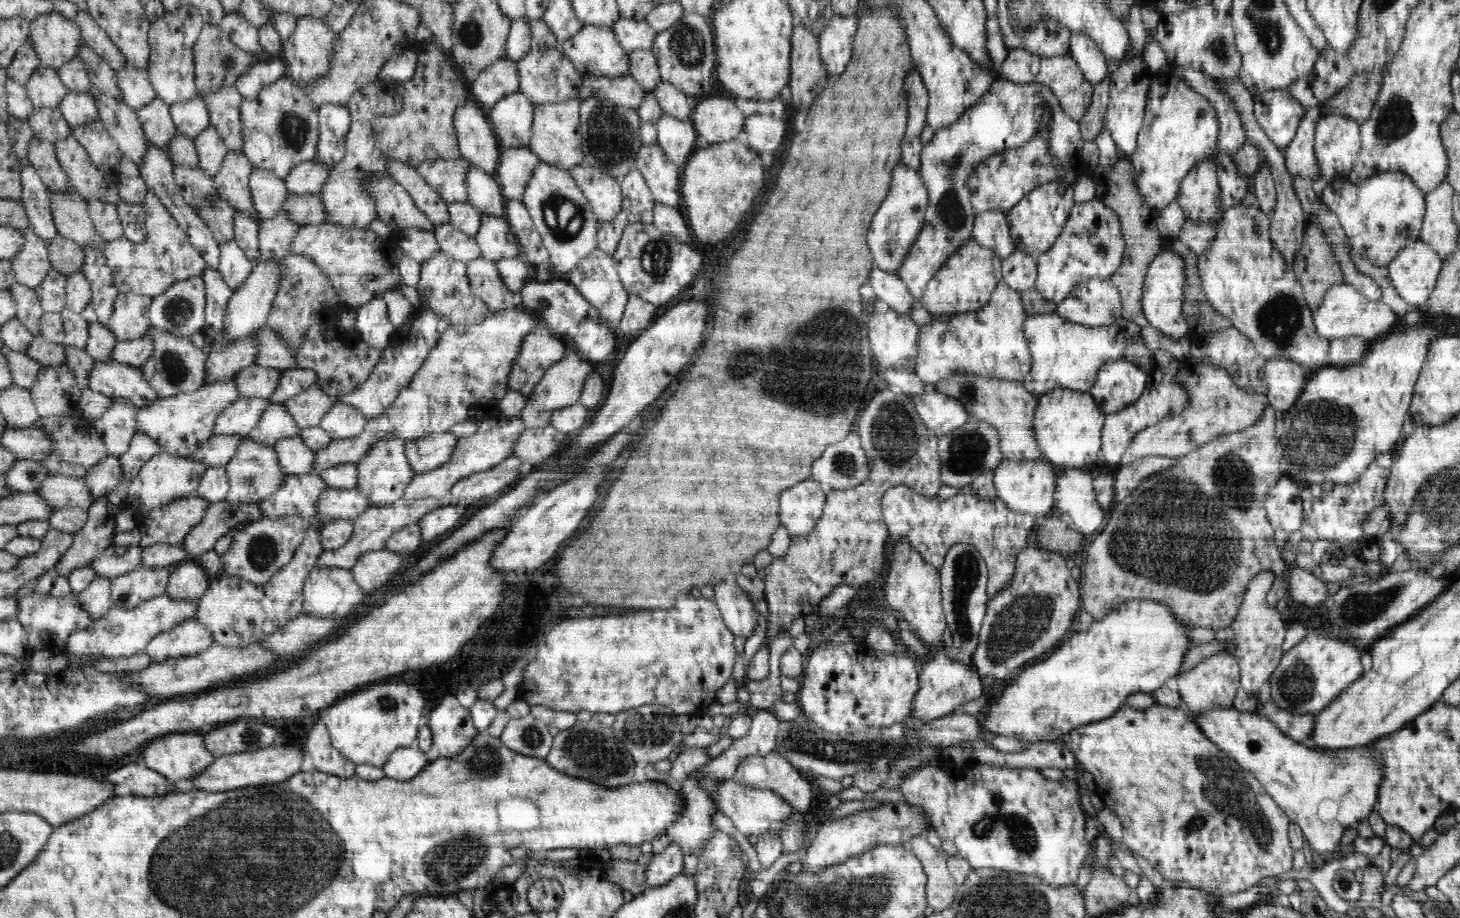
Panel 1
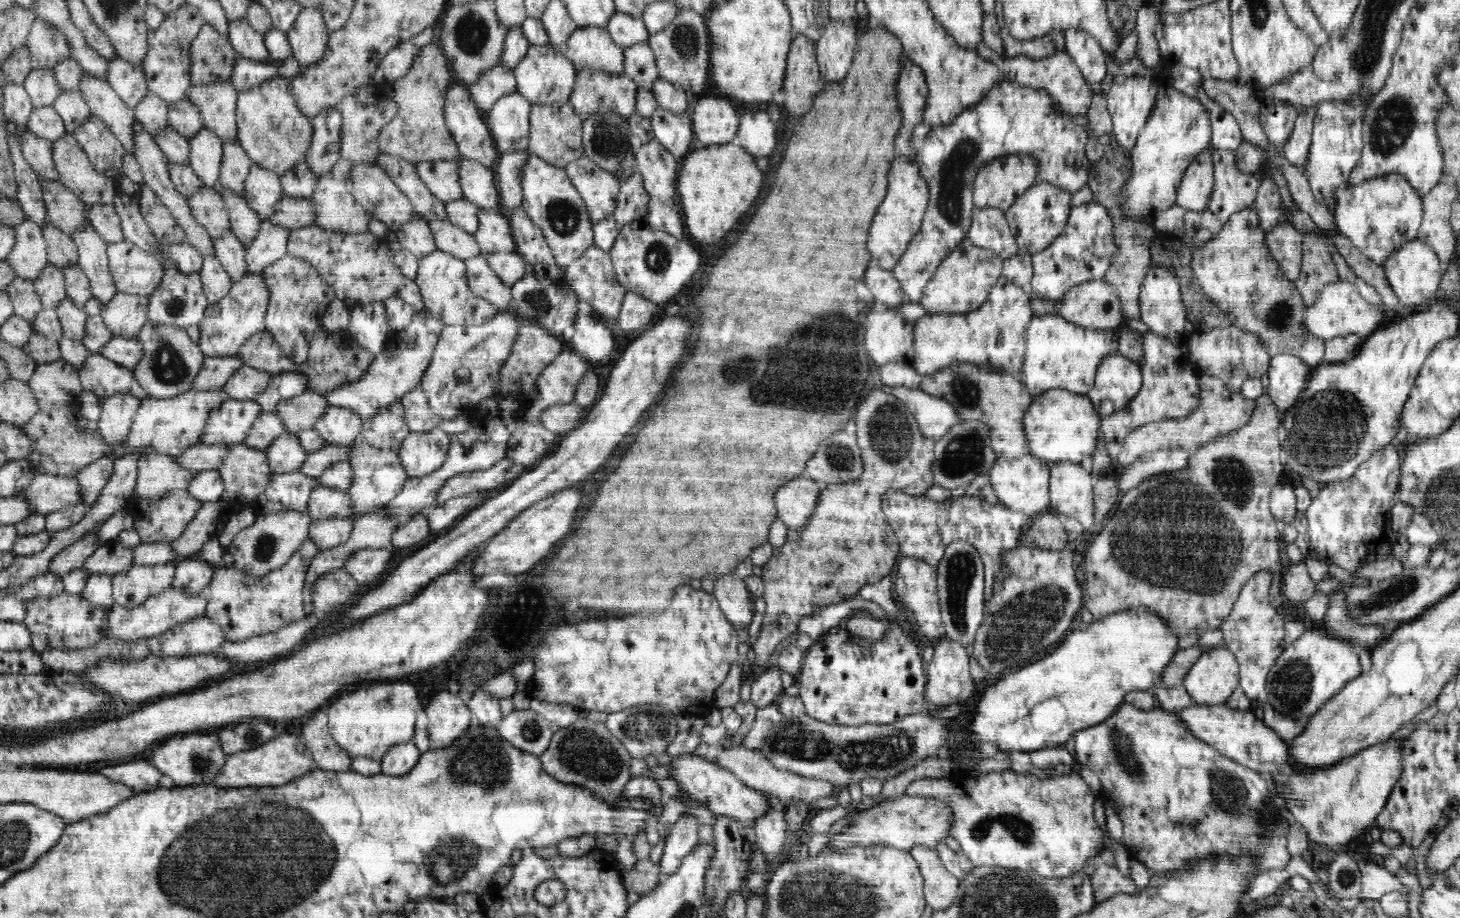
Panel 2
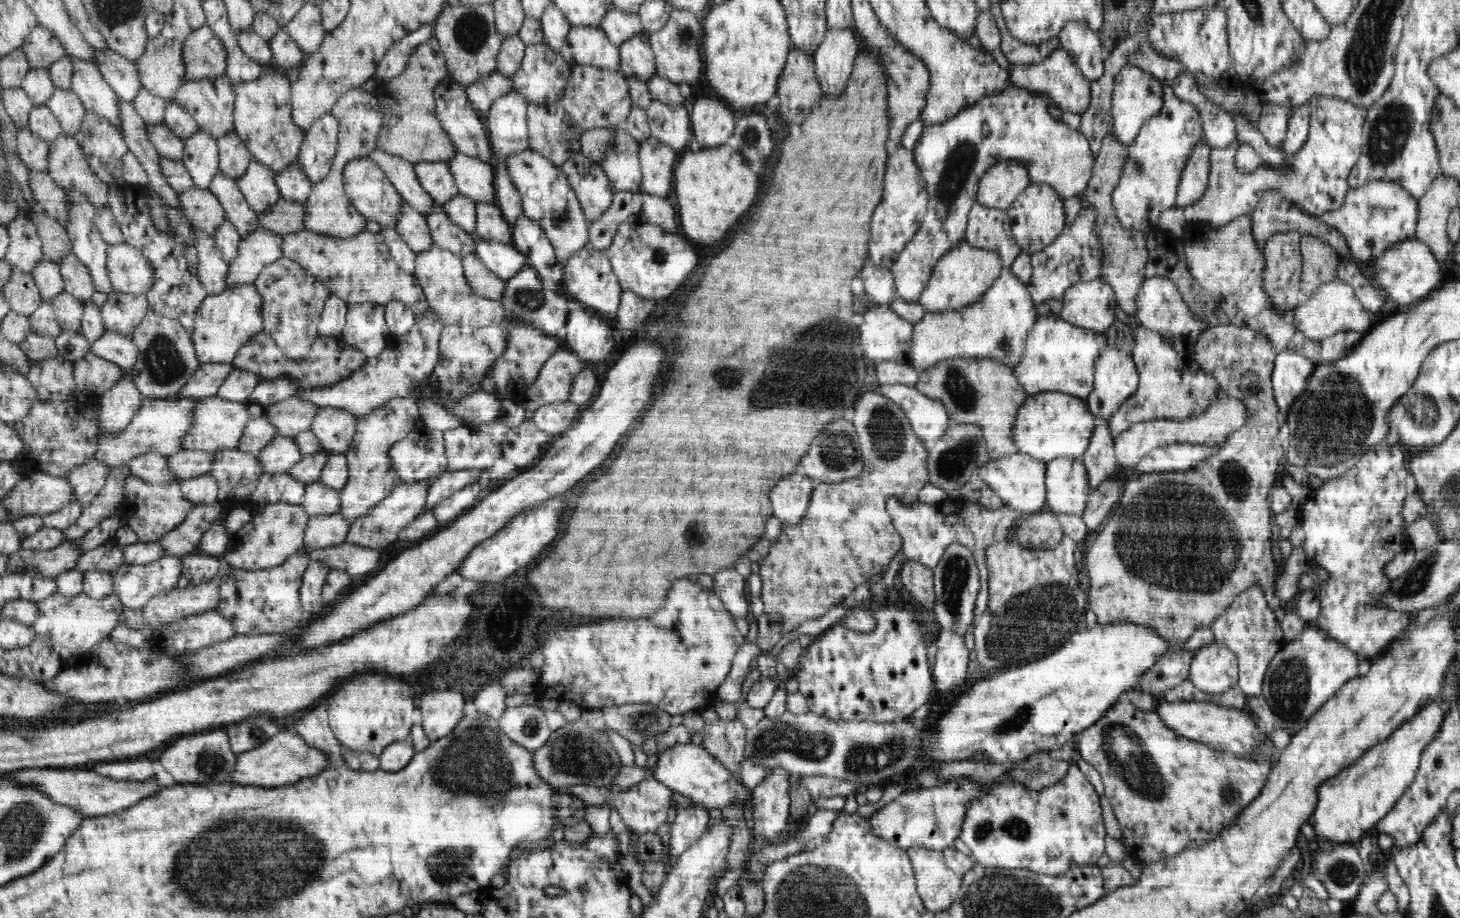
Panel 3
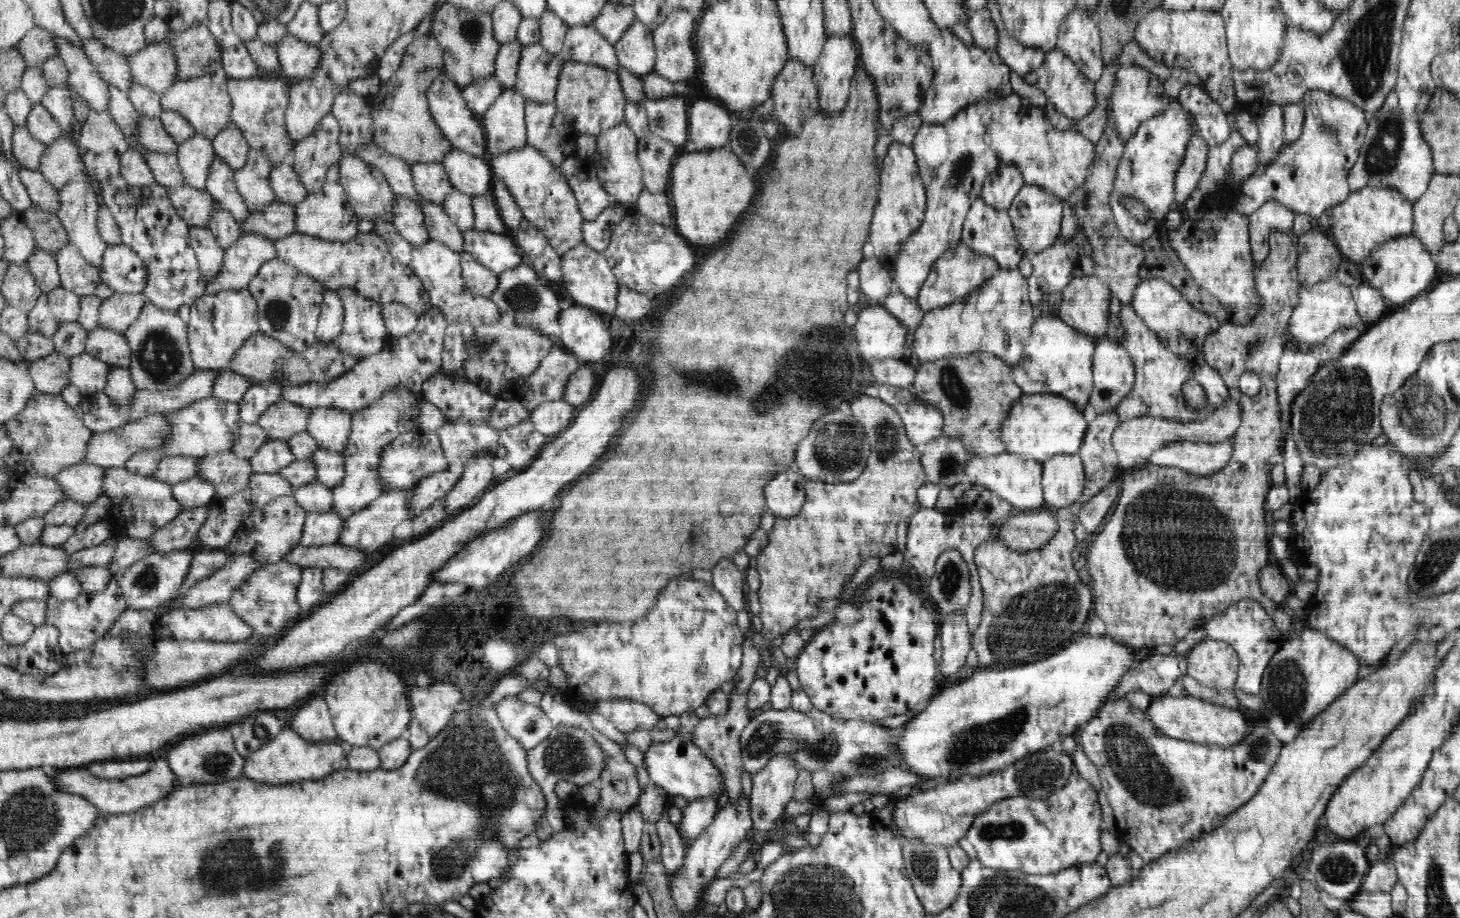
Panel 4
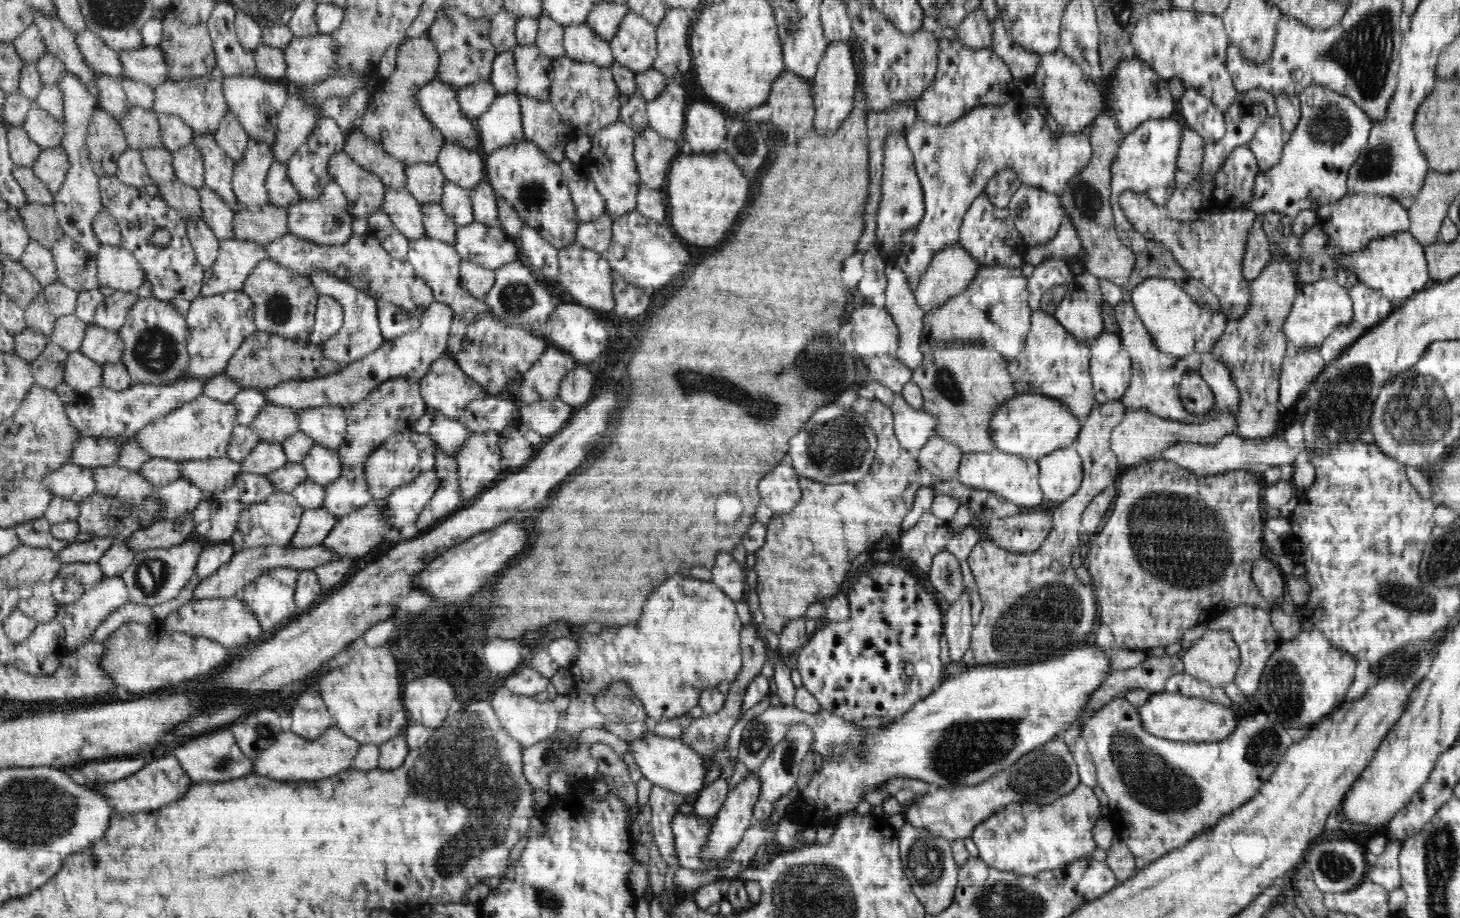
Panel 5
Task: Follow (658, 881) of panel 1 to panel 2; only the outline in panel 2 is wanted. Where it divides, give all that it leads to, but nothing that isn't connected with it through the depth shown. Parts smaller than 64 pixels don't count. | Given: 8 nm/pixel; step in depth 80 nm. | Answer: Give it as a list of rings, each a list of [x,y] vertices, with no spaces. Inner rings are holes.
[[[690,814],[680,816],[665,840],[659,861],[659,876],[665,878],[676,872],[682,858],[690,853],[698,840],[698,819]]]

